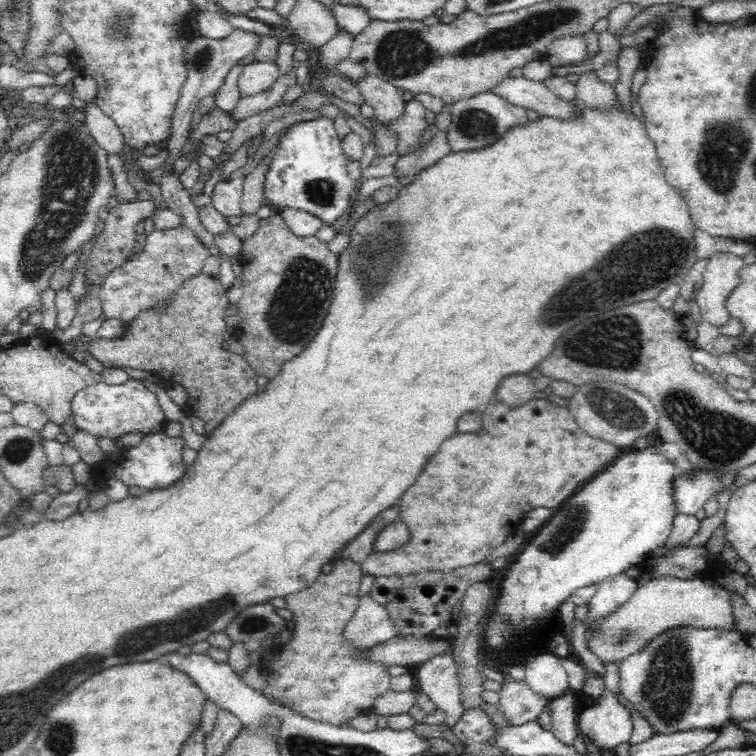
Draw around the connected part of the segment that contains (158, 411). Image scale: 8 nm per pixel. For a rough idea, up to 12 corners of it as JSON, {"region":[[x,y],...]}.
{"region":[[135,378],[83,386],[77,430],[116,442],[165,430],[158,396]]}

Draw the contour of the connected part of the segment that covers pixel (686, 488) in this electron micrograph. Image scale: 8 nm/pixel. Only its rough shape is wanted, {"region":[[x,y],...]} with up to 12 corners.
{"region":[[697,470],[676,478],[678,512],[694,514],[713,498],[717,478]]}

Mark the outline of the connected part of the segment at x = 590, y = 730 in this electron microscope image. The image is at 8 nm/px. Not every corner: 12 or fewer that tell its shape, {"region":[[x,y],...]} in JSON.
{"region":[[606,683],[579,716],[580,733],[615,748],[633,732],[631,707]]}

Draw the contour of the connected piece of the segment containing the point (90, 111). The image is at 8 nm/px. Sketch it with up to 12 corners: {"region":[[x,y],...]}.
{"region":[[95,104],[84,125],[110,154],[123,154],[126,137]]}

